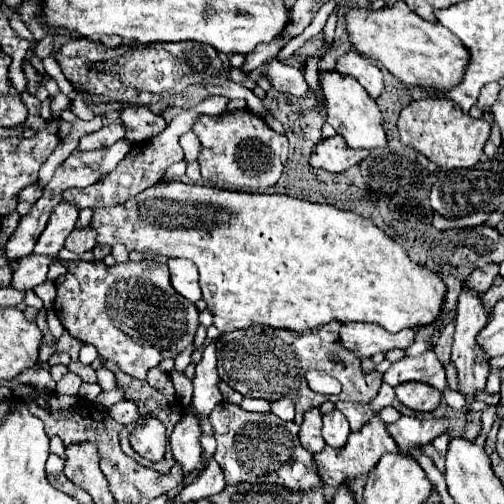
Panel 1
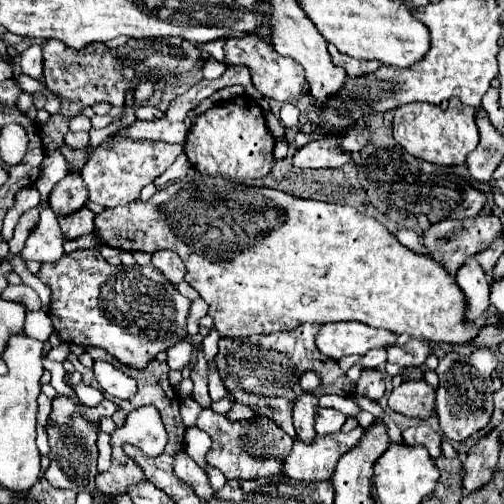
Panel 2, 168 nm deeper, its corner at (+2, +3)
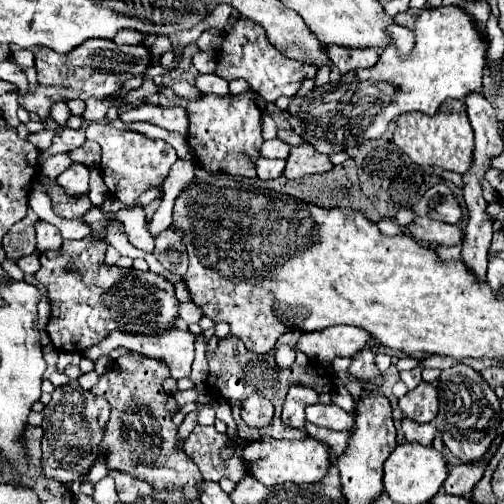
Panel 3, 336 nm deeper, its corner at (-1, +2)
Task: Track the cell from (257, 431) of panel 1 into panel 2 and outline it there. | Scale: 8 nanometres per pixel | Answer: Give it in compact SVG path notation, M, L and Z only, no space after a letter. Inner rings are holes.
M203 409L199 419L197 419L197 427L203 429L211 439L213 445L207 451L207 463L217 467L227 479L259 479L259 477L271 477L271 475L281 475L283 473L283 459L291 453L295 439L287 437L287 433L273 423L273 419L269 417L255 417L255 419L243 419L243 421L231 421L227 419L227 415L223 413L215 413L213 409Z

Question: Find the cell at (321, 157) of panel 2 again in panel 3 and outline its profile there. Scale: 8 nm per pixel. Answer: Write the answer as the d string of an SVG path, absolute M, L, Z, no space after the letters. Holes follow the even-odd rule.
M298 144L298 146L290 148L290 154L286 158L286 168L284 168L282 176L286 176L288 180L296 180L300 176L328 172L330 168L332 168L332 164L330 164L326 154L314 152L312 146Z

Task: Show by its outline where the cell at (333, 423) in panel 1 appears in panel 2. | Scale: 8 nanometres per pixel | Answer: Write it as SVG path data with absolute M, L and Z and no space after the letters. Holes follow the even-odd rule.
M319 407L319 415L317 415L317 421L315 421L315 431L317 431L317 435L337 433L337 431L341 431L345 419L347 417L337 409L321 409Z

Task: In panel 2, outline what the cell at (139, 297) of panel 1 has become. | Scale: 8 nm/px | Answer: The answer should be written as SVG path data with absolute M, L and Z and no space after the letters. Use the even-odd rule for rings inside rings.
M97 249L65 253L55 263L43 263L39 279L53 291L49 317L65 343L101 347L119 363L143 369L157 353L171 349L187 337L187 315L191 301L185 299L153 265L119 267L109 265Z

